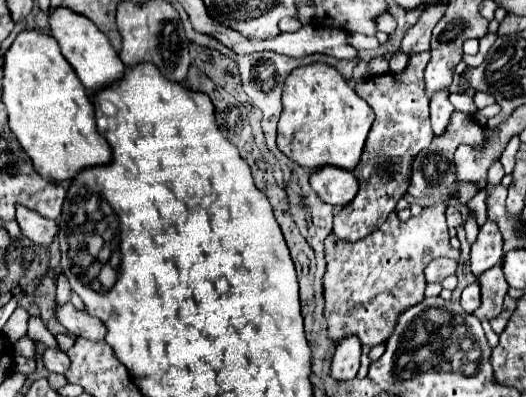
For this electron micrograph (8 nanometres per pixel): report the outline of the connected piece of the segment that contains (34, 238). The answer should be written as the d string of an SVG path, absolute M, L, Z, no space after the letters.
M18 205L18 209L16 209L16 221L20 225L22 235L36 247L50 247L52 237L58 233L56 221L50 221L22 205Z

